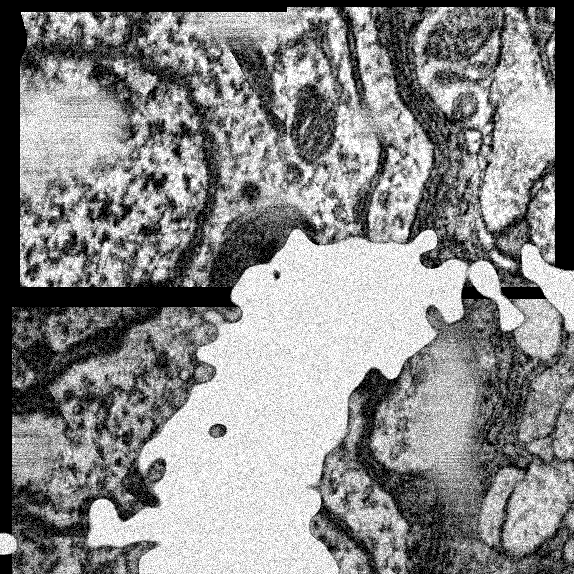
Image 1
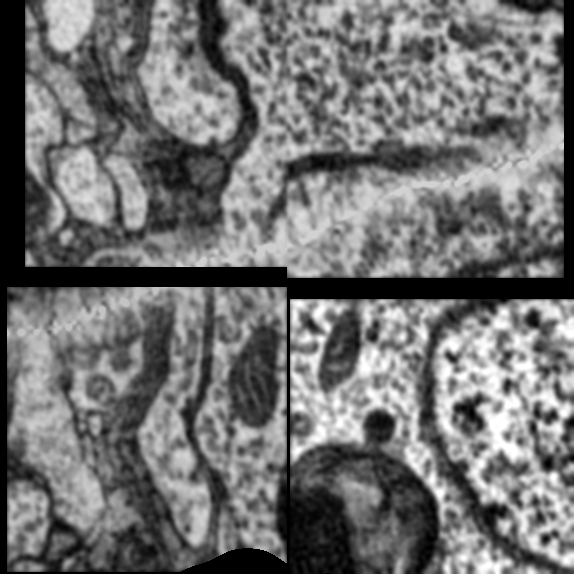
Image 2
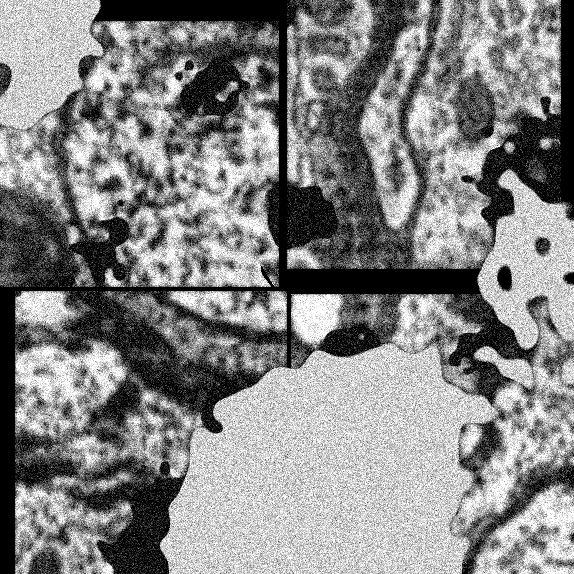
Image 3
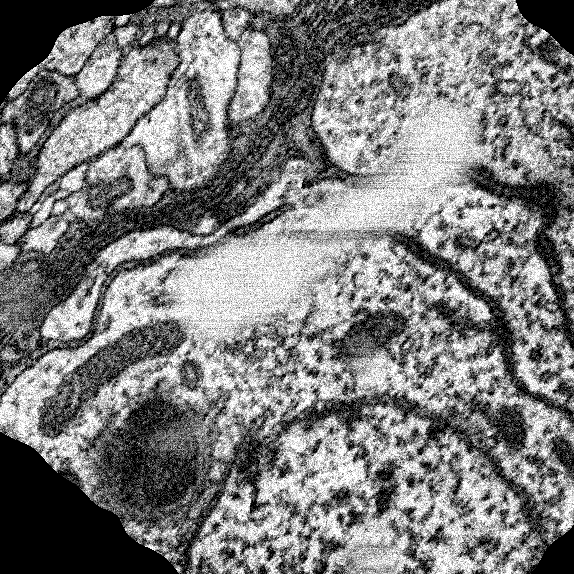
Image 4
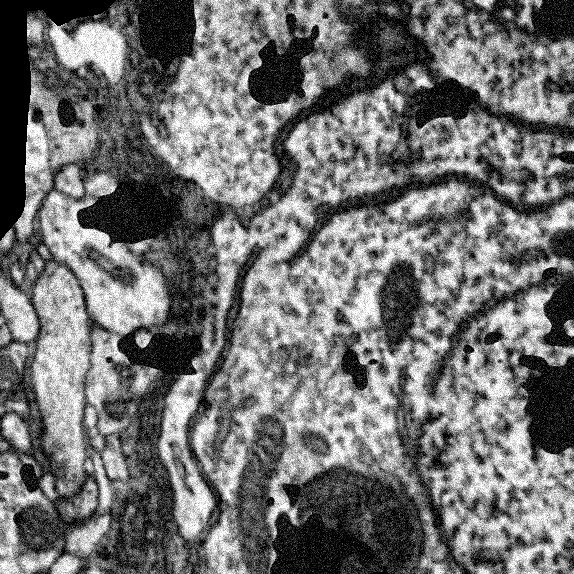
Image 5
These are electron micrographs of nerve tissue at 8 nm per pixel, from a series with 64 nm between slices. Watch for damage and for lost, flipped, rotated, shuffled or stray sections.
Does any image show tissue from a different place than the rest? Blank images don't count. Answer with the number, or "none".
none

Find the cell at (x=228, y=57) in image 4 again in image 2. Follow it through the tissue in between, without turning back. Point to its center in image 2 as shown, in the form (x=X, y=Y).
(x=89, y=196)

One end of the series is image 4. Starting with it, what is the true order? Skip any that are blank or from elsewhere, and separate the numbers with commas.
4, 5, 3, 1, 2

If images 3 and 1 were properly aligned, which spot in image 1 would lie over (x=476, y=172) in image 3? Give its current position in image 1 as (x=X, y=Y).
(x=332, y=230)

